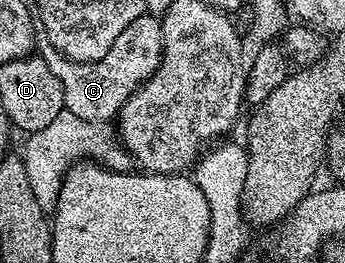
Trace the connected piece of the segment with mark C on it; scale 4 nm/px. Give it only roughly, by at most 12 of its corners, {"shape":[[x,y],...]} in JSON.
{"shape":[[144,16],[108,54],[79,64],[48,44],[41,57],[65,108],[110,123],[157,72],[163,23]]}

